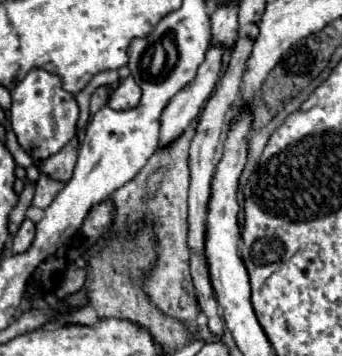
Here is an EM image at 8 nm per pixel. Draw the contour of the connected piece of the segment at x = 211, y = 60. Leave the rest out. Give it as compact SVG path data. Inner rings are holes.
M211 44L207 50L205 62L199 66L195 80L191 80L183 90L179 90L165 112L161 114L161 136L159 144L165 146L173 142L193 118L197 118L201 106L209 100L221 72L221 58L229 48L221 48L221 44Z

